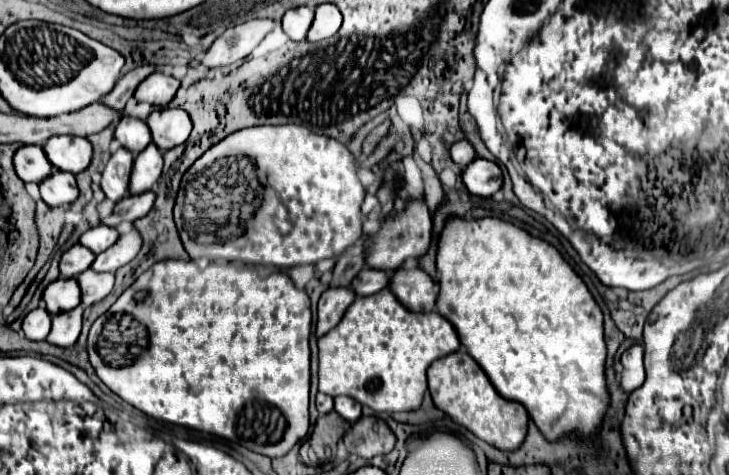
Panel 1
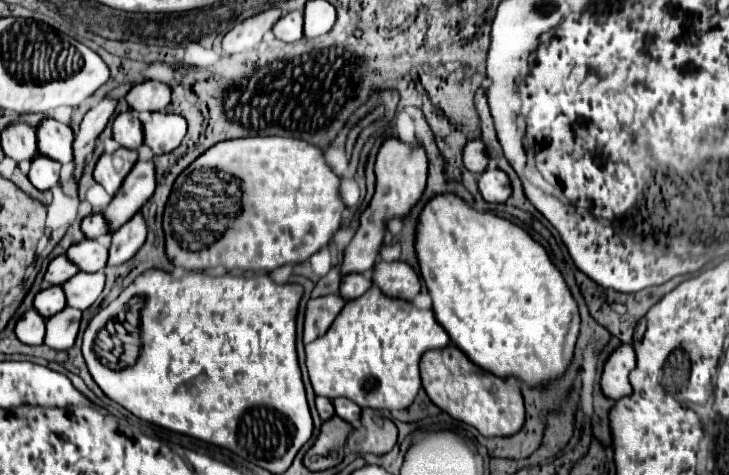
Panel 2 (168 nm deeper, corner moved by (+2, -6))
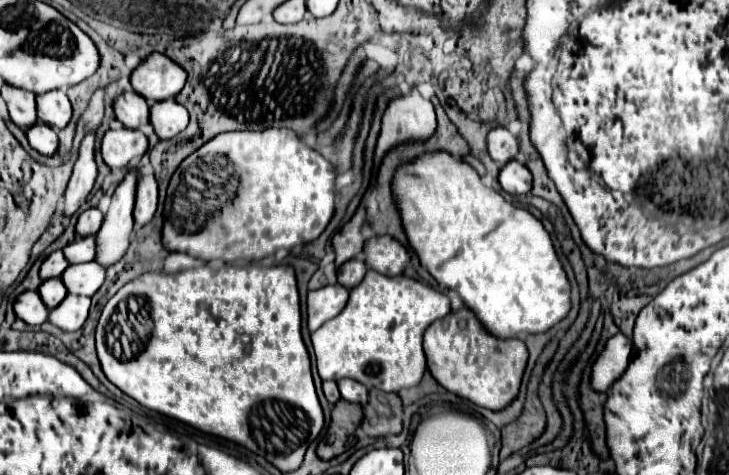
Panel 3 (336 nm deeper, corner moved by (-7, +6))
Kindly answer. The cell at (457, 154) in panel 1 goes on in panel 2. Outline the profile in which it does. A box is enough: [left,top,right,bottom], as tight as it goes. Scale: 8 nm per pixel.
[463,140,489,174]

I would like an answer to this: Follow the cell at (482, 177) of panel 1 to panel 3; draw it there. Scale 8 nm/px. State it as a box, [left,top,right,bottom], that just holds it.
[500,160,532,194]

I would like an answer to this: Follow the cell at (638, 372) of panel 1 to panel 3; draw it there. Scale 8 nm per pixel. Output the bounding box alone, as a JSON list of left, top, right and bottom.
[590,332,632,392]

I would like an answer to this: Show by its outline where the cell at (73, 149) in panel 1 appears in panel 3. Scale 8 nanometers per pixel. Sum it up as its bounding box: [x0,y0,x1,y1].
[36,90,72,128]

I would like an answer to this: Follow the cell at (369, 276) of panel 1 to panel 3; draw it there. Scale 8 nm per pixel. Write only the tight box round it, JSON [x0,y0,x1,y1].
[338,260,366,290]

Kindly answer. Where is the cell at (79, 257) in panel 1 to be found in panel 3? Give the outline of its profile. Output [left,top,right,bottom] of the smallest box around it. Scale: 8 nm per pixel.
[40,250,68,280]

